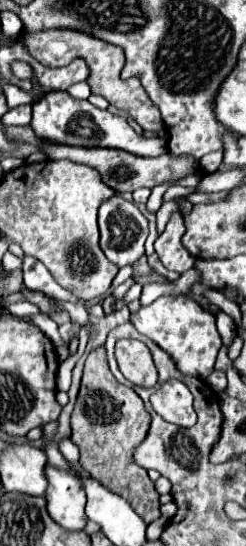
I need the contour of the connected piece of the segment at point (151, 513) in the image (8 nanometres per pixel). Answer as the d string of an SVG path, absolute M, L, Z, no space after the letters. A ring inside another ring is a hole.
M96 347L86 359L78 401L72 411L72 437L80 447L80 465L92 477L98 477L102 485L120 493L146 523L152 523L160 517L158 493L146 469L134 461L134 451L148 435L148 429L150 413L146 413L142 399L134 389L114 379L108 369L106 347Z

